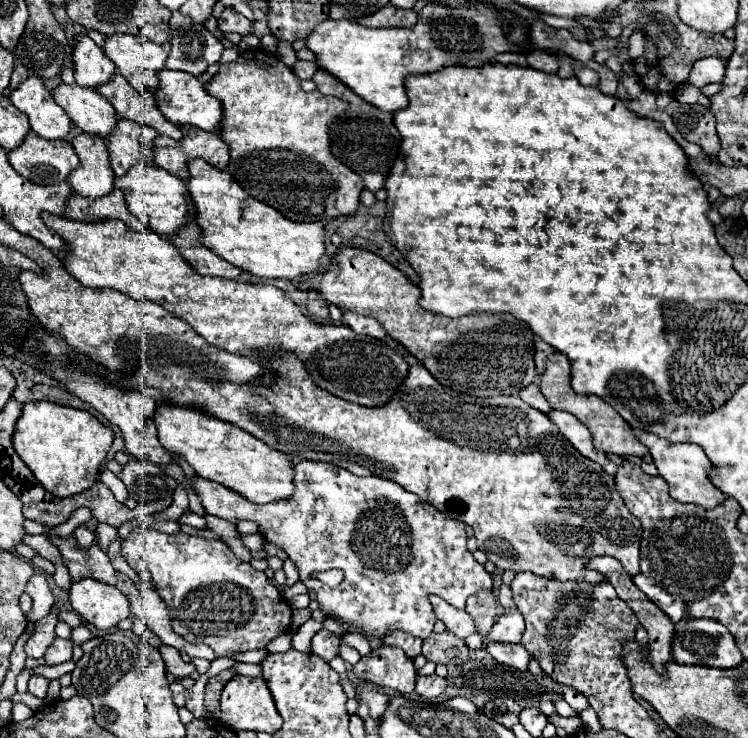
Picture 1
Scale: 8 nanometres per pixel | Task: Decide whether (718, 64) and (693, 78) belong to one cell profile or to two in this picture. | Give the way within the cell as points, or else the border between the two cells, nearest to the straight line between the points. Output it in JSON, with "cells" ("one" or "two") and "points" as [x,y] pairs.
{"cells":"one","points":[[697,78]]}

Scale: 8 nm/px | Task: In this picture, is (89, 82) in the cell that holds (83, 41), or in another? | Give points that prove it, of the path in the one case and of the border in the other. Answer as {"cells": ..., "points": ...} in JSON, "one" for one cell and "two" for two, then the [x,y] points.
{"cells":"one","points":[[80,56],[86,77]]}

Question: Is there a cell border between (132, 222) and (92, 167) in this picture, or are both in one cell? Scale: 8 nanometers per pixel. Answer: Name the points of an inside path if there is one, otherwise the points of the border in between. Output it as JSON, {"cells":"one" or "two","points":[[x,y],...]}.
{"cells":"two","points":[[75,194],[85,196],[86,198],[103,198],[104,196],[108,196],[108,194],[111,194],[112,190],[114,190],[115,187]]}

